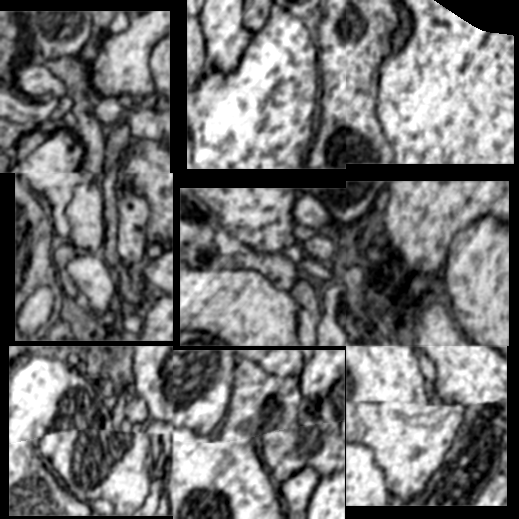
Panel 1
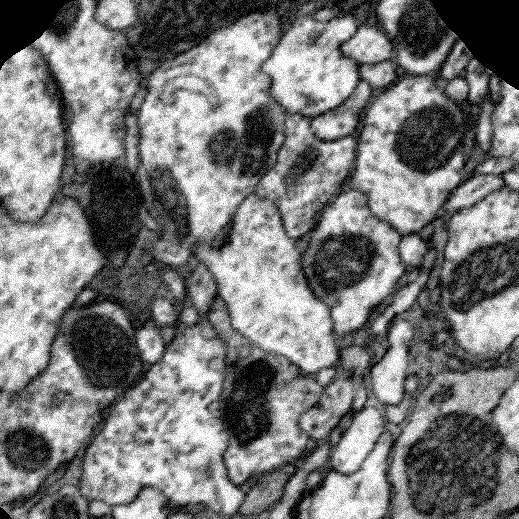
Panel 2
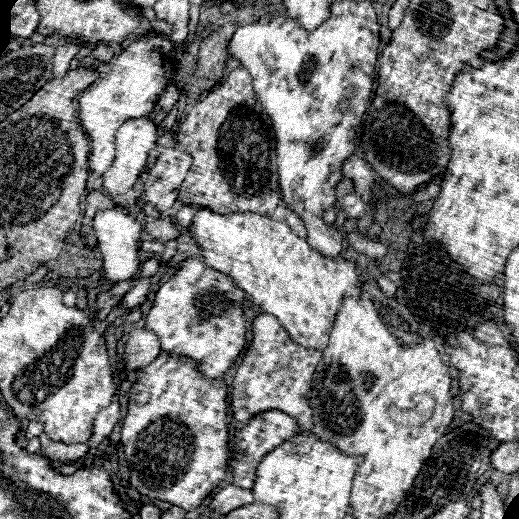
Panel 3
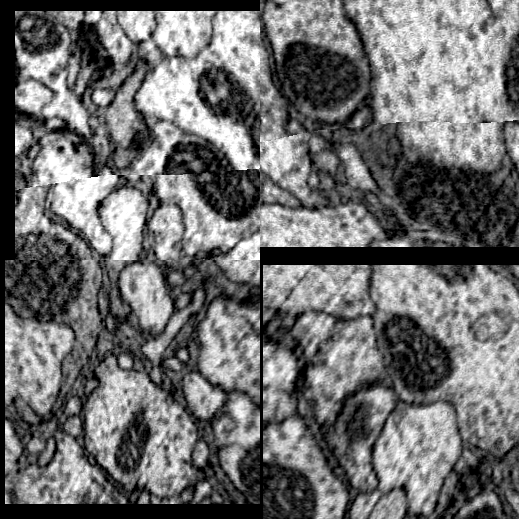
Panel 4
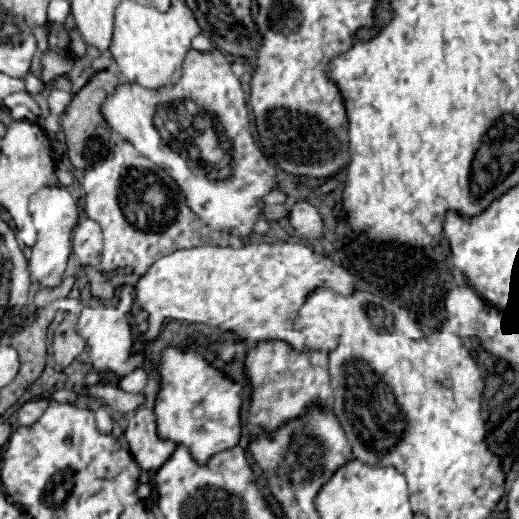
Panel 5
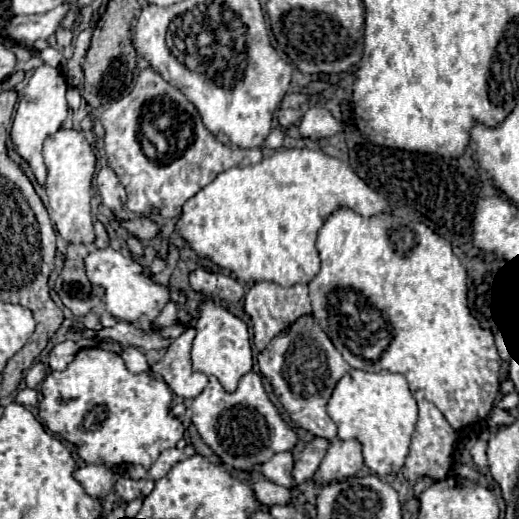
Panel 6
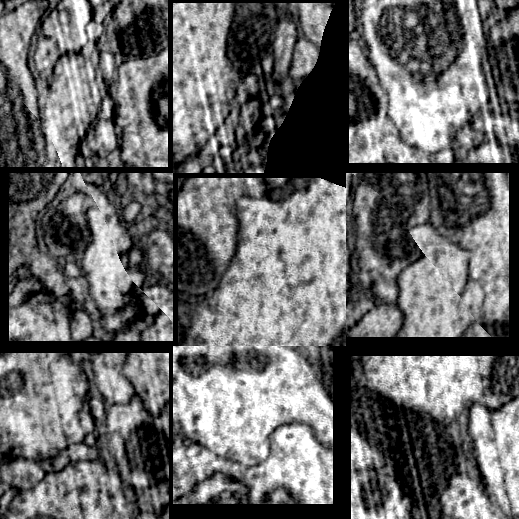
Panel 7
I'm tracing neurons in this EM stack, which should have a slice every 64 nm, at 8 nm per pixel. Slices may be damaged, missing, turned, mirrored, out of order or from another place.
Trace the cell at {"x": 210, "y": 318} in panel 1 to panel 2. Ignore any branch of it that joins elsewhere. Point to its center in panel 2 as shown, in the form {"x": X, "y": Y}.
{"x": 257, "y": 267}

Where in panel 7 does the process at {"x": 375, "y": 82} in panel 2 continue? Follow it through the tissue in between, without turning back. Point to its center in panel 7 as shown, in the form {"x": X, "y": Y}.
{"x": 352, "y": 312}

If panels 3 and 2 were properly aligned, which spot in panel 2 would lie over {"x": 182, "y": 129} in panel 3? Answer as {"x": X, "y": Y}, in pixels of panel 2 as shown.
{"x": 304, "y": 449}

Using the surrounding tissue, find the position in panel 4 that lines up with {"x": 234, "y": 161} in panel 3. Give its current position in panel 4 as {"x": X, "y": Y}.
{"x": 221, "y": 189}

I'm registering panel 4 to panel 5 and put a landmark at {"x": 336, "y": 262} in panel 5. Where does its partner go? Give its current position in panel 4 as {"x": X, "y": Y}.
{"x": 393, "y": 213}

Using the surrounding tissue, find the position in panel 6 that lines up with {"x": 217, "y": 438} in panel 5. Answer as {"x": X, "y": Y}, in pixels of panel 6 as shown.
{"x": 240, "y": 361}

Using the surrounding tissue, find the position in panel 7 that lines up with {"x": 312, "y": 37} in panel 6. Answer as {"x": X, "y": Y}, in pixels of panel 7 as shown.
{"x": 518, "y": 69}

